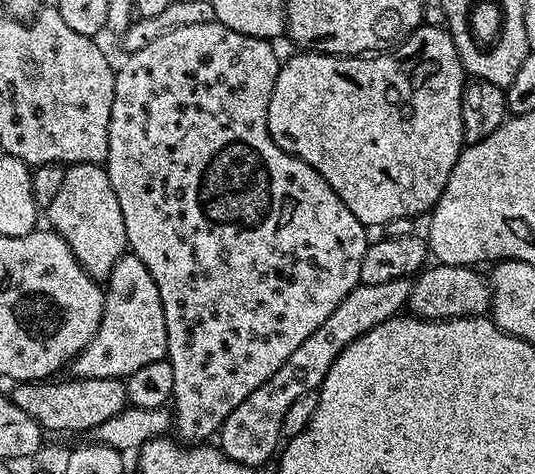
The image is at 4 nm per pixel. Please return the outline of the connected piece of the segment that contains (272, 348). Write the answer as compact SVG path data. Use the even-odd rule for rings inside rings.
M217 20L204 25L180 26L168 29L154 42L142 50L129 53L114 74L114 97L112 98L112 118L108 122L108 158L104 165L108 178L112 182L112 190L116 190L116 198L120 202L120 214L124 214L124 230L129 251L144 266L148 266L148 274L152 274L152 282L156 282L156 290L160 290L160 302L164 306L164 326L168 330L168 346L166 359L172 366L172 428L179 441L190 446L198 446L209 438L217 437L222 431L222 423L348 298L348 294L360 283L360 262L364 262L368 243L367 225L361 224L344 206L344 202L300 158L285 152L270 137L268 130L268 102L272 98L272 86L276 86L280 56L274 53L275 45L269 40L252 38L248 34L240 34L236 30L228 30L228 26L219 24Z

